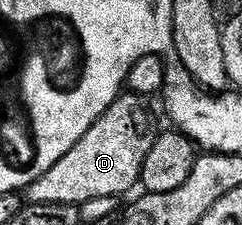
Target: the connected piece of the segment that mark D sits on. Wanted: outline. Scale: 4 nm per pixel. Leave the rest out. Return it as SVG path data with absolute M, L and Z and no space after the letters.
M136 92L118 94L109 103L107 110L99 114L97 121L81 137L63 158L59 158L39 178L27 185L28 203L31 204L75 204L87 202L87 198L100 196L120 197L121 192L136 185L141 179L143 158L151 150L155 135L153 116L144 99Z

